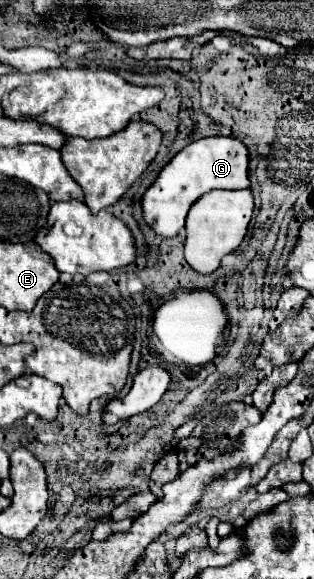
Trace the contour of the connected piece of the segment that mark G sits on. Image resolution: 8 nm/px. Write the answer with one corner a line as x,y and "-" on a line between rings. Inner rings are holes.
206,137
184,147
158,175
154,185
142,199
142,211
146,223
160,237
174,237
184,227
188,209
212,189
246,189
250,153
248,147
234,137

